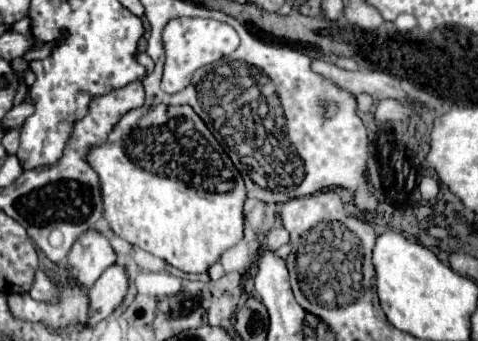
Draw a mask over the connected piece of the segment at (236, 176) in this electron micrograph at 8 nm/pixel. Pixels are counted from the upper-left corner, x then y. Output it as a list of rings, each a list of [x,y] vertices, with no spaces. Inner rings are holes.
[[[143,105],[143,107],[139,107],[139,109],[135,109],[135,111],[129,111],[129,113],[127,113],[127,115],[123,115],[123,117],[121,117],[121,121],[119,121],[119,123],[115,125],[115,129],[111,131],[111,135],[109,135],[109,139],[107,139],[107,143],[103,143],[103,145],[99,145],[99,147],[93,147],[93,149],[89,151],[89,155],[87,155],[87,161],[89,161],[89,163],[91,163],[91,167],[93,167],[93,169],[95,169],[97,173],[99,173],[99,179],[101,179],[101,187],[103,187],[103,205],[105,205],[105,211],[103,211],[103,215],[105,215],[105,219],[109,221],[109,227],[114,235],[114,238],[109,238],[109,240],[117,255],[117,259],[119,259],[121,255],[123,255],[123,257],[125,257],[125,255],[129,255],[129,257],[133,259],[133,271],[131,271],[131,269],[129,269],[127,265],[123,265],[123,266],[126,266],[127,272],[130,278],[132,279],[132,282],[135,284],[137,288],[137,295],[135,299],[137,299],[137,297],[139,297],[139,299],[149,299],[149,297],[151,297],[153,301],[159,301],[159,305],[163,305],[163,301],[169,301],[169,297],[173,297],[173,295],[175,295],[174,292],[176,290],[173,290],[173,284],[167,280],[167,276],[170,275],[169,271],[167,270],[168,268],[167,263],[169,263],[169,265],[173,265],[173,267],[177,267],[177,269],[181,269],[181,271],[185,271],[185,273],[207,273],[207,269],[209,269],[208,275],[210,279],[220,279],[224,275],[225,273],[224,269],[220,263],[217,263],[217,261],[219,261],[219,257],[221,257],[221,253],[225,253],[227,249],[231,249],[233,245],[237,245],[237,243],[239,243],[239,241],[243,239],[243,229],[245,229],[245,227],[243,227],[243,203],[245,203],[245,199],[247,199],[247,191],[245,191],[245,183],[243,183],[243,177],[241,177],[241,173],[239,173],[239,171],[235,169],[235,165],[231,163],[231,159],[229,159],[229,155],[227,155],[227,153],[223,151],[223,147],[221,147],[221,145],[217,143],[217,139],[215,139],[215,137],[211,135],[211,131],[209,131],[209,129],[205,127],[205,123],[201,121],[201,117],[199,117],[199,115],[197,115],[197,113],[195,113],[195,111],[191,109],[191,107],[187,107],[187,105],[181,105],[181,107],[173,107],[173,105],[157,105],[157,107],[147,107],[147,105]],[[149,253],[153,253],[155,257],[161,257],[161,259],[165,259],[167,263],[163,261],[163,262],[159,262],[159,264],[163,266],[165,266],[166,264],[166,266],[155,267],[157,266],[158,262],[154,264],[154,256],[150,256]]]

